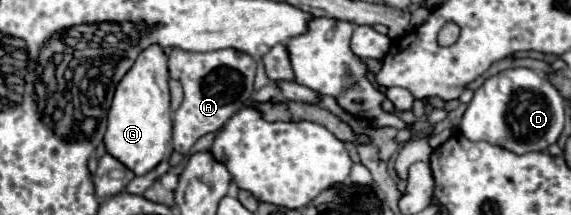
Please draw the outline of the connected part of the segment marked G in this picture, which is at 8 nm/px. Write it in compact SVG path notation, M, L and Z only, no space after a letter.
M153 44L141 52L133 68L117 84L109 108L109 124L103 142L107 152L113 158L117 158L121 164L125 164L131 172L135 172L135 176L151 172L161 160L169 156L173 122L171 122L167 82L169 82L167 56L161 50L161 46Z

